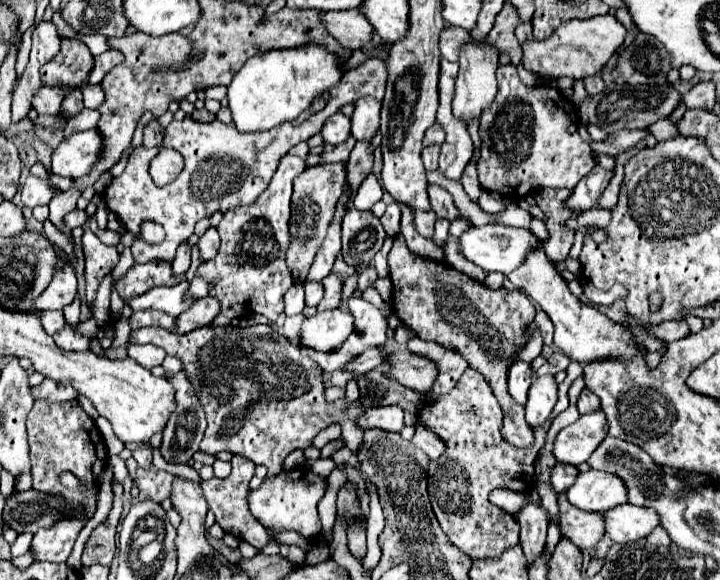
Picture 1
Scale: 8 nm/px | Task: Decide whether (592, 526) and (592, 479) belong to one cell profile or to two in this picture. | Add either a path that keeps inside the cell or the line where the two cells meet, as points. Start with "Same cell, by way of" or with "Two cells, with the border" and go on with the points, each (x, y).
Two cells, with the border (566, 491), (568, 499), (571, 501), (571, 504), (574, 504), (577, 508), (581, 508), (581, 510), (586, 510), (587, 512), (604, 513)

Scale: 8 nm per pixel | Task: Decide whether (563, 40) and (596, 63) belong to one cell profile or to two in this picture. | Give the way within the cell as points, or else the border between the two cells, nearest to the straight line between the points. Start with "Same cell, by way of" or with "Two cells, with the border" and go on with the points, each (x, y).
Same cell, by way of (592, 50)

